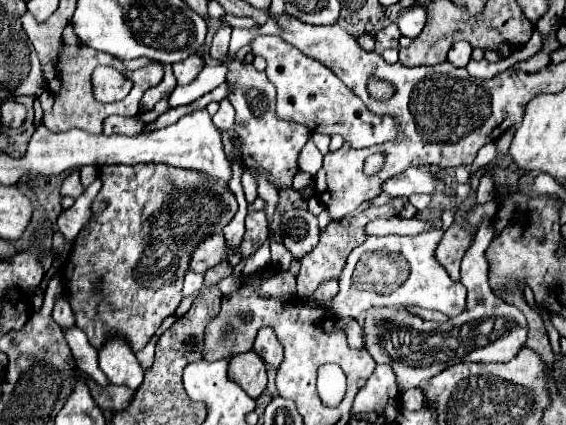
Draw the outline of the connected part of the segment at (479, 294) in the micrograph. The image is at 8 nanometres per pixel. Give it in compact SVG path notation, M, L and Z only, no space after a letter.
M484 218L476 238L462 260L462 284L468 290L466 310L444 324L422 320L404 308L370 308L364 312L360 326L364 332L366 352L376 364L392 366L400 392L420 386L442 370L458 362L508 362L524 346L526 318L514 306L508 306L488 286L488 262L484 252L492 242L492 218Z

